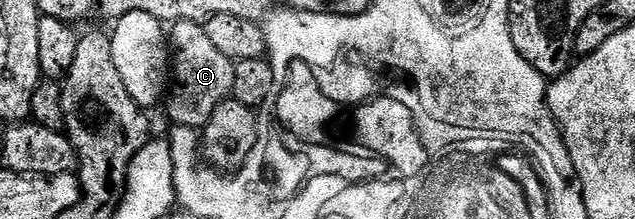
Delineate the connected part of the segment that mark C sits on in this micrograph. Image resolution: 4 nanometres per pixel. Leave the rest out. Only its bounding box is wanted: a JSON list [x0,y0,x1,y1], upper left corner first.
[165,21,236,129]

